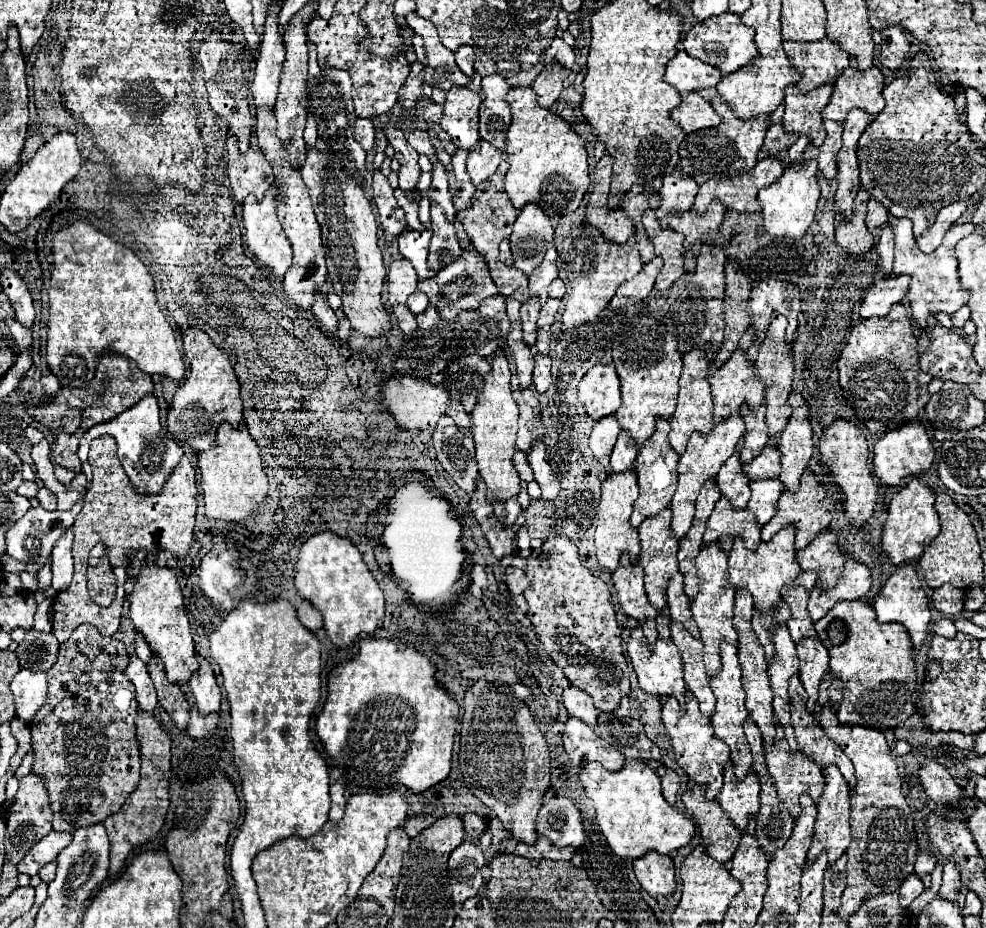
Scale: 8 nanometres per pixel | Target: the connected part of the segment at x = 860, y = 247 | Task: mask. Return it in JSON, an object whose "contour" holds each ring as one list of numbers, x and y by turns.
{"contour":[[842,222,836,230,836,242,852,254,868,252,874,246,874,238,866,226,850,226,850,222]]}

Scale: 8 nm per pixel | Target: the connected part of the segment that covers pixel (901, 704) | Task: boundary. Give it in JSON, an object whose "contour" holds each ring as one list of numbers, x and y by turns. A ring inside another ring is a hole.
{"contour":[[862,600,838,604,838,612,830,610,822,620,814,624,820,642,830,652,830,670,844,682,844,702,838,708,838,720,846,724,860,724,876,730,890,730,914,714,918,692,916,692,916,654,910,646,910,636,904,626,876,622,874,608]]}

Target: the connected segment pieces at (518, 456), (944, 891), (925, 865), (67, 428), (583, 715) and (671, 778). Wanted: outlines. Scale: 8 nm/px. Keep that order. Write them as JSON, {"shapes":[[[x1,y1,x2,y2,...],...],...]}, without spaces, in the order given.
{"shapes":[[[516,450,516,452,514,452,514,466,516,466,516,470,518,470,518,474,520,474,520,478,522,478,524,482,532,482,532,480,534,480,532,468,530,468,530,464,528,464,528,460,526,460,526,454,524,454,522,450]],[[946,862,944,864,944,878,942,878,942,886,940,886,940,894,946,898,946,900,950,900,950,902,954,902,954,904,958,904,960,908,964,906,964,896,966,896,966,892,968,892,968,888,962,884,962,880,960,880,960,874,958,874,958,868,954,866,954,862]],[[922,850,920,854,918,854,918,860,916,860,916,872,920,874,920,876,924,876,924,874,930,874,932,870,934,870,934,866,936,866,936,858,930,854,930,852,926,852,926,850]],[[71,409,66,412,66,415,62,419,62,432,66,434,74,434,81,424,81,411,77,409]],[[574,686,566,688,562,694,562,702,566,706,566,710,574,716,580,718,584,724,588,726,596,726,596,718,598,718,598,710,594,706,594,702,590,702,590,696]],[[662,770,660,772,660,778,662,778,662,792,664,792,664,798,668,804,674,806,676,802,676,792,678,792,678,786,680,786,680,776,674,772,674,770]]]}

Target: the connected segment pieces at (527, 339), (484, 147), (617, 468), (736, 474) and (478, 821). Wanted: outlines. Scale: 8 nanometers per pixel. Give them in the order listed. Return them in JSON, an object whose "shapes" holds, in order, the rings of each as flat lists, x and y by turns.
{"shapes":[[[530,298,520,308,520,322,522,322,522,340,526,346,534,346,536,342,536,318,540,312,538,298]],[[484,140,480,142,478,148,470,150,468,152,468,174,470,174,472,184,478,186,486,178,490,178,496,172,502,158,504,156,490,142,484,142]],[[622,430,618,440,616,440,616,446,614,446,612,454,610,454,610,464,612,464,614,472,624,472,624,470,634,466,636,452,638,452,636,446,638,444,628,434,624,434,624,430]],[[742,440,738,442,736,452,724,462,724,466,720,468,720,472,716,476,722,496,726,496,736,510,746,508,746,504,750,500,750,480,746,478,746,474,742,470,740,450,742,450]],[[472,812,466,813,465,816,462,817,462,821,466,836,477,838,486,829,484,818]]]}

